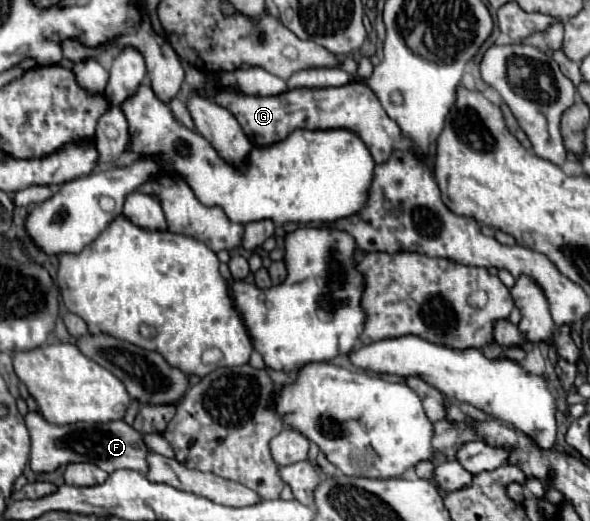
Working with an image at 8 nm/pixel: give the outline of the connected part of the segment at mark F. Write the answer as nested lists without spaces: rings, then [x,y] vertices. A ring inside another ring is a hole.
[[[27,412],[25,416],[31,434],[31,458],[29,466],[33,472],[55,472],[59,466],[73,462],[91,462],[105,472],[115,472],[121,468],[131,468],[137,472],[147,472],[147,446],[143,444],[143,434],[133,430],[127,422],[105,422],[105,424],[51,424],[41,412]]]

